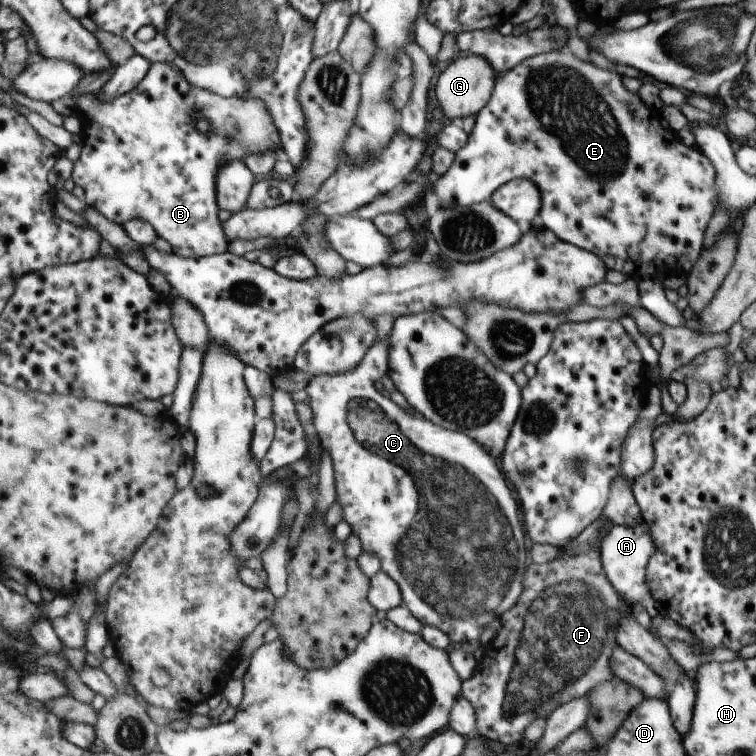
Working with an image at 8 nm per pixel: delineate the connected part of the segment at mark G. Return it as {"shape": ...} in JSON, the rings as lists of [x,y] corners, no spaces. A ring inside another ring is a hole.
{"shape":[[[480,55],[462,56],[450,62],[438,76],[434,94],[437,96],[440,108],[453,123],[460,123],[466,116],[476,116],[490,104],[492,88],[497,85],[492,78],[492,69],[488,60]]]}

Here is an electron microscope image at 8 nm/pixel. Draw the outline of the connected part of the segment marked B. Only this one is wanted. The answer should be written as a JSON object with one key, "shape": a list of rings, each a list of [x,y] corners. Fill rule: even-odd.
{"shape":[[[163,62],[153,63],[148,76],[138,85],[138,88],[132,90],[126,96],[118,98],[118,100],[104,100],[104,98],[98,96],[98,93],[86,94],[86,92],[78,92],[76,98],[78,98],[78,106],[74,108],[74,114],[84,122],[84,132],[82,135],[85,145],[83,146],[80,158],[75,162],[76,170],[73,174],[73,180],[85,189],[86,201],[89,206],[100,210],[102,214],[106,214],[112,222],[120,222],[120,224],[124,225],[134,219],[148,220],[158,230],[160,237],[171,243],[173,250],[180,254],[180,256],[204,258],[214,256],[215,254],[226,254],[228,252],[228,238],[224,234],[224,226],[222,226],[224,223],[220,220],[220,168],[226,162],[245,160],[250,154],[264,154],[268,150],[281,150],[283,153],[283,134],[280,134],[279,126],[276,126],[276,120],[274,120],[268,104],[264,100],[260,100],[260,98],[250,98],[250,100],[248,98],[240,98],[240,96],[224,98],[224,96],[220,96],[220,94],[216,94],[212,90],[204,90],[204,88],[194,86],[188,80],[187,74],[184,74],[183,70]],[[204,118],[208,118],[208,122],[212,122],[212,130],[208,134],[200,132],[200,127],[198,126],[198,120],[204,120]]]}

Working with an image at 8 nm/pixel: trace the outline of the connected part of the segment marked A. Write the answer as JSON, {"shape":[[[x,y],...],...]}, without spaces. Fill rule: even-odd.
{"shape":[[[640,522],[638,526],[620,526],[612,525],[610,533],[603,536],[601,554],[603,568],[606,571],[607,578],[611,580],[612,586],[615,587],[615,593],[624,594],[624,598],[628,598],[631,606],[640,604],[653,619],[659,613],[655,606],[655,600],[652,598],[651,590],[646,583],[646,564],[656,551],[655,538],[652,530],[648,530],[648,524]]]}

